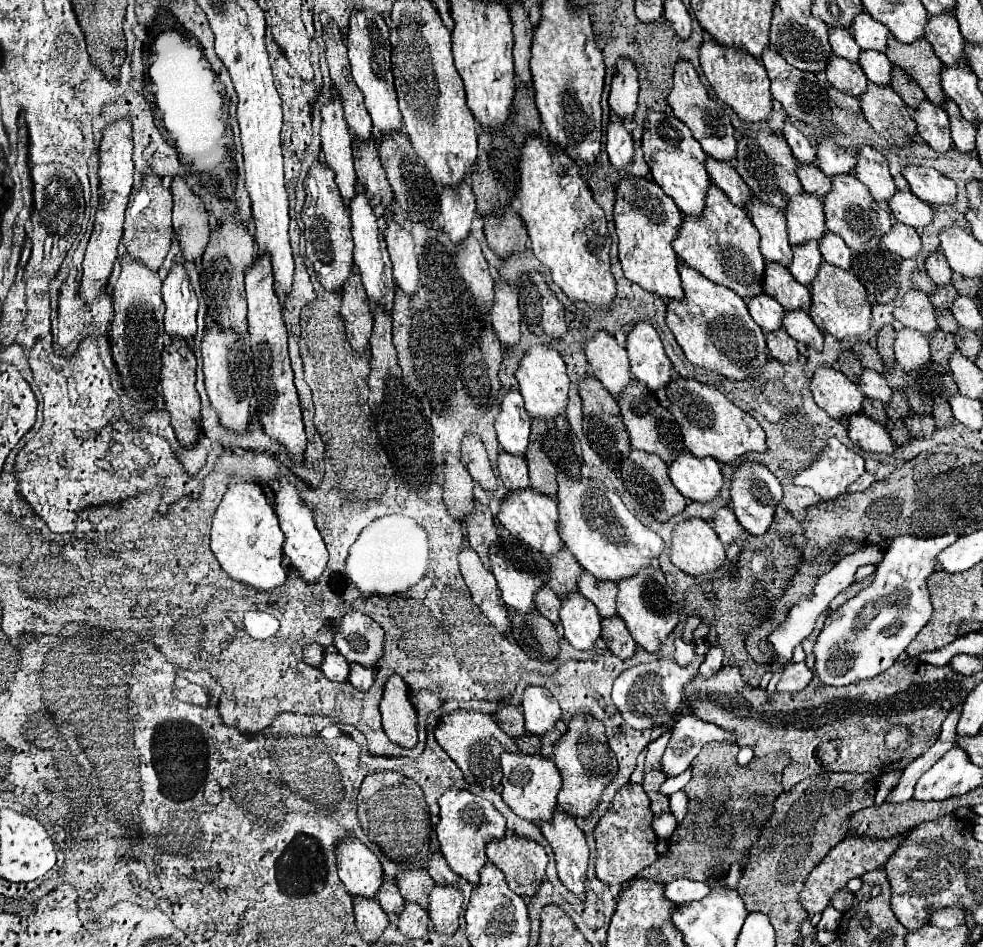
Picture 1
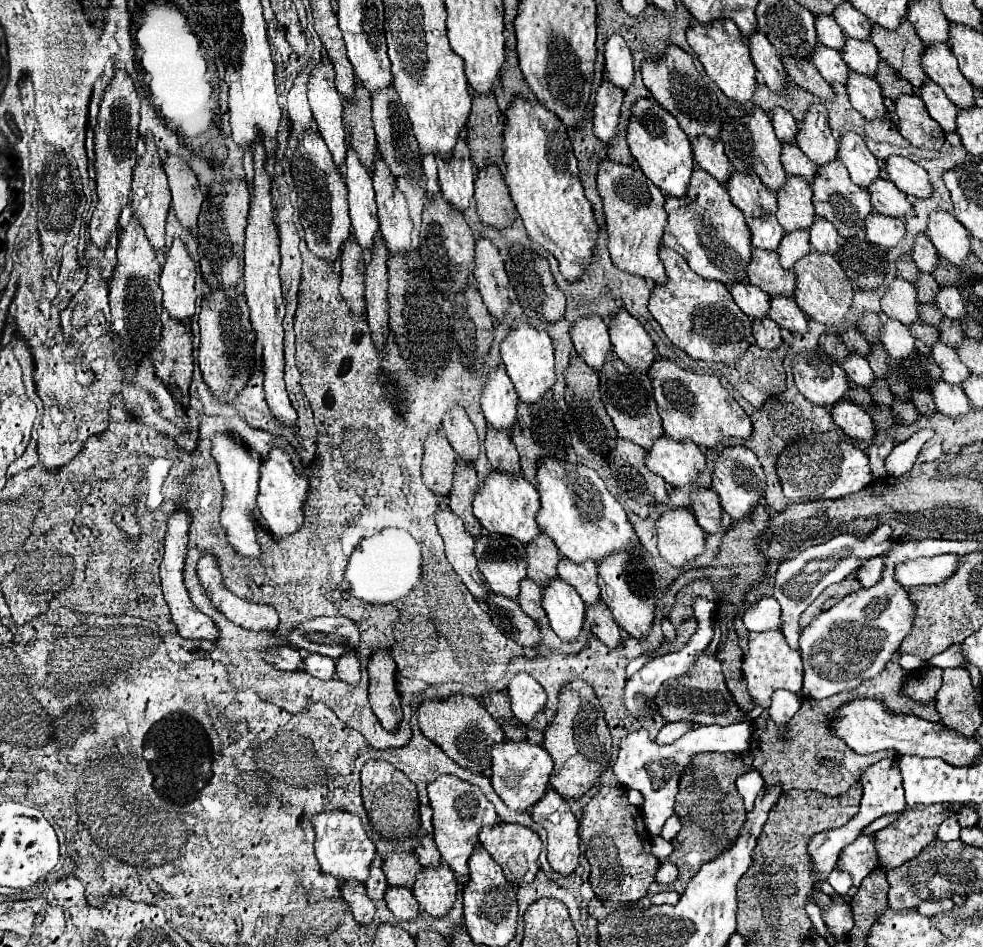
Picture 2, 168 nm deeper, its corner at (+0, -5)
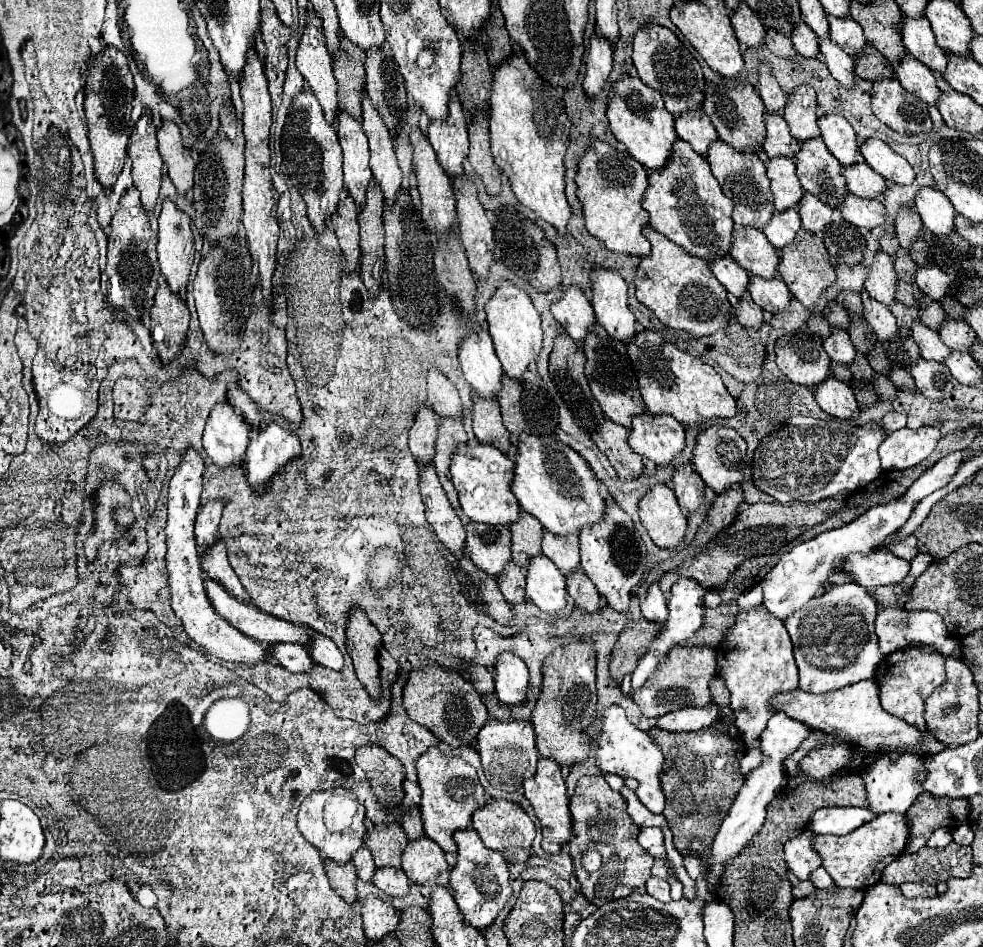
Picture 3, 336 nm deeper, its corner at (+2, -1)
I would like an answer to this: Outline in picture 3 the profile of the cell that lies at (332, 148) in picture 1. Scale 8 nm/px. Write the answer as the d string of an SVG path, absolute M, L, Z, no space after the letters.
M307 12L307 24L303 28L299 50L297 50L297 70L301 72L301 76L305 78L305 82L317 96L319 104L323 106L327 122L333 124L337 120L337 80L333 76L333 58L329 56L325 48L325 36L321 32L321 18L315 12Z

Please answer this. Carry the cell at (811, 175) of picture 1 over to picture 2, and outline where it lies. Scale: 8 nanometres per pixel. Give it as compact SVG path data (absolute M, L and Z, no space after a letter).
M783 144L781 164L789 174L803 176L805 180L813 180L813 174L817 174L817 164L805 158L805 154L801 154L797 144Z

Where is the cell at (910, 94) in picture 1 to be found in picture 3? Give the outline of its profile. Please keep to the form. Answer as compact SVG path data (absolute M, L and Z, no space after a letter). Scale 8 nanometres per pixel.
M867 44L863 54L855 58L855 74L869 82L877 82L883 78L895 78L891 62L883 58L883 54L879 54L879 50L875 50L871 44Z

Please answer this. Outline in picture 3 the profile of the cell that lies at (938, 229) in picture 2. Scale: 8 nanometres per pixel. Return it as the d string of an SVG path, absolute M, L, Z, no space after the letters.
M921 188L915 198L915 208L917 208L925 228L931 230L935 236L947 236L953 232L955 210L941 190Z

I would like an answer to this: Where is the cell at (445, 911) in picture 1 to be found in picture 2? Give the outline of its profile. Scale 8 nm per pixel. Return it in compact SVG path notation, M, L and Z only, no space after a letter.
M427 866L415 874L413 894L419 902L419 908L431 916L443 916L455 902L457 882L449 866Z

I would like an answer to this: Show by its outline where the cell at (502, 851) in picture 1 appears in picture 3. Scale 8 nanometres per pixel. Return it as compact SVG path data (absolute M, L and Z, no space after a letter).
M491 800L485 808L479 808L473 814L473 828L481 836L483 844L495 852L501 852L507 864L525 864L531 856L531 842L535 838L535 824L531 818L509 800Z

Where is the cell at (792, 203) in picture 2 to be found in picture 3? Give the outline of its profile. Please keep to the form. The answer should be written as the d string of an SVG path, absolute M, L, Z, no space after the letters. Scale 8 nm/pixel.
M771 158L767 164L767 176L771 180L771 190L775 196L775 210L783 212L797 208L803 198L803 188L795 174L795 162L791 158Z

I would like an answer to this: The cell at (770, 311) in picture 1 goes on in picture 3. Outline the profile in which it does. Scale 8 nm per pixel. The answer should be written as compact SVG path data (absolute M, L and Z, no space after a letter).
M715 258L711 262L711 270L715 274L715 278L729 290L729 294L741 298L747 290L747 282L749 282L749 274L733 260L733 258Z

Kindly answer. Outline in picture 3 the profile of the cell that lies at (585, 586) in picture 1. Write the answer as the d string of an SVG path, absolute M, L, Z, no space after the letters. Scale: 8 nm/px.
M543 532L543 554L561 570L561 574L571 574L579 570L579 538L577 536L555 536Z

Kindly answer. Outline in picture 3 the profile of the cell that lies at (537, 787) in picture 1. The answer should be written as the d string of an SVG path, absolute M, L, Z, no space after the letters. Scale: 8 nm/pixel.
M489 720L483 730L479 732L477 738L477 750L481 756L481 766L485 770L485 776L491 786L505 790L505 792L521 792L523 782L531 778L537 770L539 754L535 746L535 732L529 722L499 722L499 720Z

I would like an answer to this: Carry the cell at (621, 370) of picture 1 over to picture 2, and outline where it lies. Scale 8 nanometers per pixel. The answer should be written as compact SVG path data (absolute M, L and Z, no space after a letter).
M599 316L577 318L571 324L571 340L575 344L577 354L595 370L599 372L607 354L611 352L609 330L607 324Z

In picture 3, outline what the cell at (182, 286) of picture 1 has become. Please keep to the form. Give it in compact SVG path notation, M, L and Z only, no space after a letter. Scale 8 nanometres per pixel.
M171 200L163 202L159 216L159 266L171 292L179 294L189 282L189 272L193 264L193 232L187 214L177 210Z

